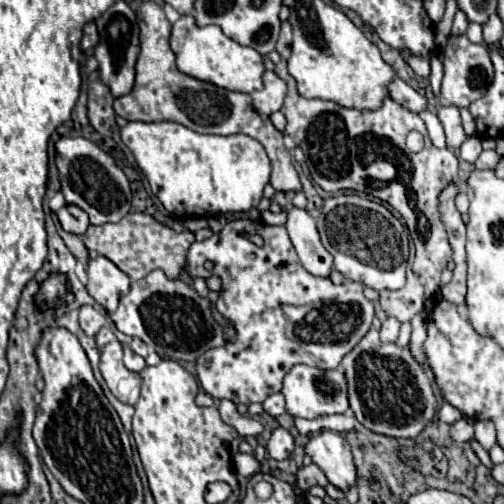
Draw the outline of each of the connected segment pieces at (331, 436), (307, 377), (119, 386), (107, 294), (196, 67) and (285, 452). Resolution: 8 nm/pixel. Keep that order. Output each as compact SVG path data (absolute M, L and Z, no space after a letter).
M319 431L309 437L305 445L305 455L325 473L329 483L347 491L355 485L355 463L351 455L351 447L341 433Z
M295 365L285 377L281 393L285 395L287 401L287 413L291 413L293 417L315 419L319 415L335 415L335 413L345 413L349 409L347 377L343 369L323 371L309 365Z
M111 341L101 349L101 361L99 361L99 371L103 379L107 381L107 387L111 393L127 405L135 405L139 399L139 375L131 373L123 365L123 345L121 341Z
M93 257L87 263L87 291L107 311L115 311L119 299L129 291L129 277L107 257Z
M183 15L173 23L171 49L177 55L177 69L193 79L207 81L221 89L241 93L251 93L261 87L261 75L265 71L263 57L255 49L243 47L233 39L225 37L223 31L215 25L197 27L193 15Z
M281 427L275 429L271 439L269 439L269 443L267 443L269 457L275 459L275 461L283 461L283 459L287 459L291 455L291 451L293 451L293 437L291 437L291 433L287 429L281 429Z

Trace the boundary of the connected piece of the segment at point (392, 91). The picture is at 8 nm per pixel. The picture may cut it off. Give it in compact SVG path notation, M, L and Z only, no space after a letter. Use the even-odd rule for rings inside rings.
M393 77L387 91L393 101L397 101L399 105L403 105L405 109L409 109L413 113L419 113L427 107L427 99L423 95L419 95L413 87L409 87L405 81L401 81L399 77Z

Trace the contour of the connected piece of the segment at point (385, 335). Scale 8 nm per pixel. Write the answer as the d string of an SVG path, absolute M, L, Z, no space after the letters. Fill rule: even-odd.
M387 317L381 325L381 341L383 343L395 343L397 335L399 335L399 327L401 327L401 323L397 319Z

